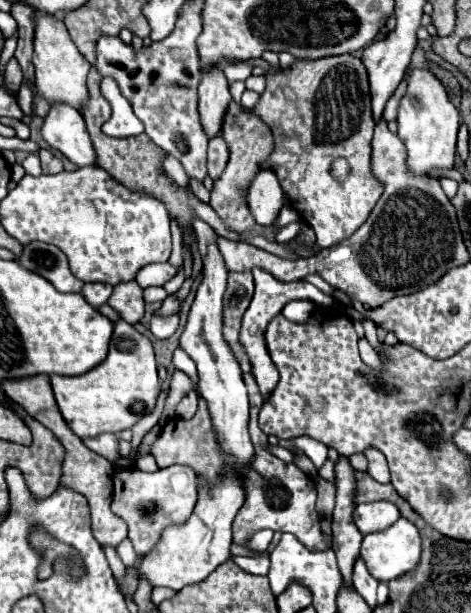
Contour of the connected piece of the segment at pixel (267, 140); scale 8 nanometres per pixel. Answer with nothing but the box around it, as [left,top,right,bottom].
[211,103,273,233]

